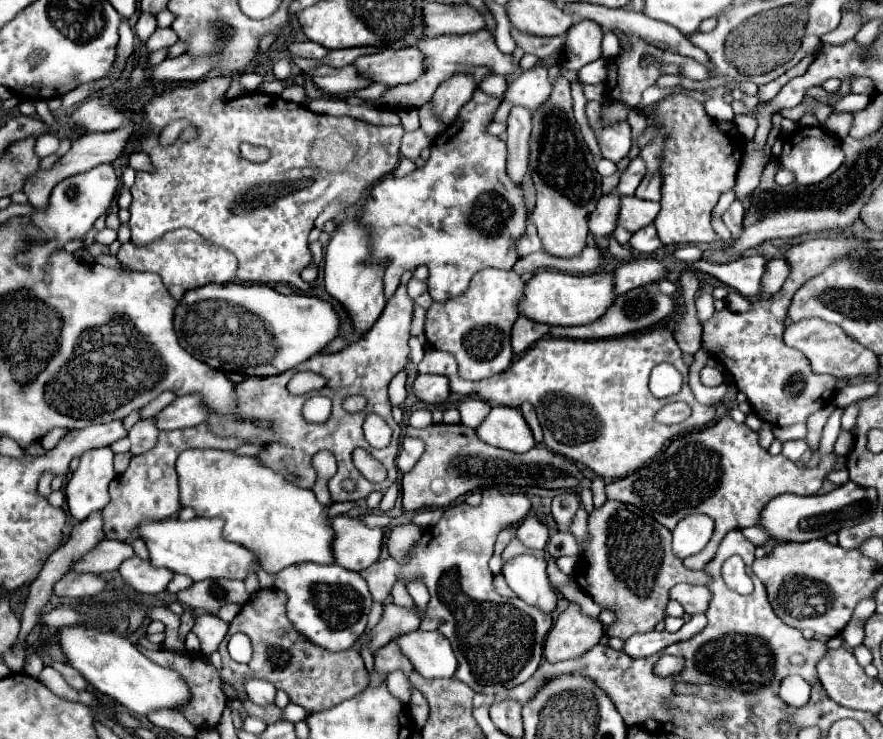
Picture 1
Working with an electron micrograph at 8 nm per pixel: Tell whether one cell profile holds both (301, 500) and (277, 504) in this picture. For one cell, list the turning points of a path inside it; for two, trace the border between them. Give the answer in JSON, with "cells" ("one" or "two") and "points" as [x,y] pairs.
{"cells":"one","points":[[289,501]]}

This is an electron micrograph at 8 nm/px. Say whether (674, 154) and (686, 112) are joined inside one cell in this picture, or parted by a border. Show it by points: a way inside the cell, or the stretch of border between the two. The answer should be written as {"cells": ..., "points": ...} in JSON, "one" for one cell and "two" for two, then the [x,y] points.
{"cells":"one","points":[[675,157],[689,126]]}

